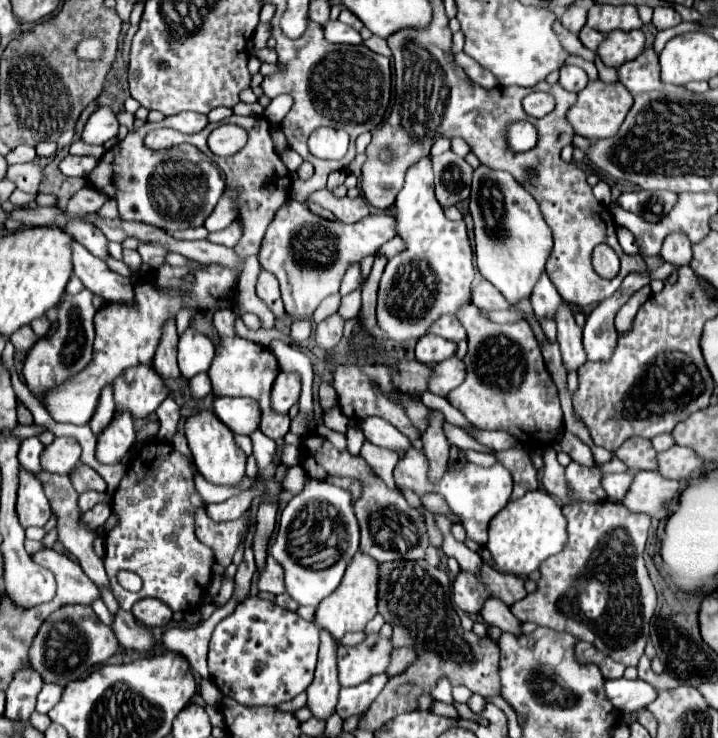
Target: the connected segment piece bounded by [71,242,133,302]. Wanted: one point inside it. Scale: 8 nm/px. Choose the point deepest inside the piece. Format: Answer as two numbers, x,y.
93,272

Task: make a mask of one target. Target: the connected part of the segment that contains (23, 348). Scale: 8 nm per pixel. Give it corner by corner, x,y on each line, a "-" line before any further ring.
23,326
23,328
19,328
19,330
11,336
11,344
13,344
15,350
19,350
19,352
29,352
29,348
35,346
37,340
39,340
39,336
31,330
31,326

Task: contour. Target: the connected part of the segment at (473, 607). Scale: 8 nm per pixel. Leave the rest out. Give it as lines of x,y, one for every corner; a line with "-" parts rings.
483,564
479,576
467,574
463,570
457,574
453,582
453,600
463,612
477,614
487,594
501,598
507,602
507,606
511,606
527,596
525,580
513,574
501,574
487,564

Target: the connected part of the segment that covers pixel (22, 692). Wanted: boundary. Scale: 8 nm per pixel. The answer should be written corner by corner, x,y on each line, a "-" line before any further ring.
31,666
15,674
13,682
7,688
5,718
13,722
27,722
35,712
35,698
41,688
43,682
39,680
39,674

